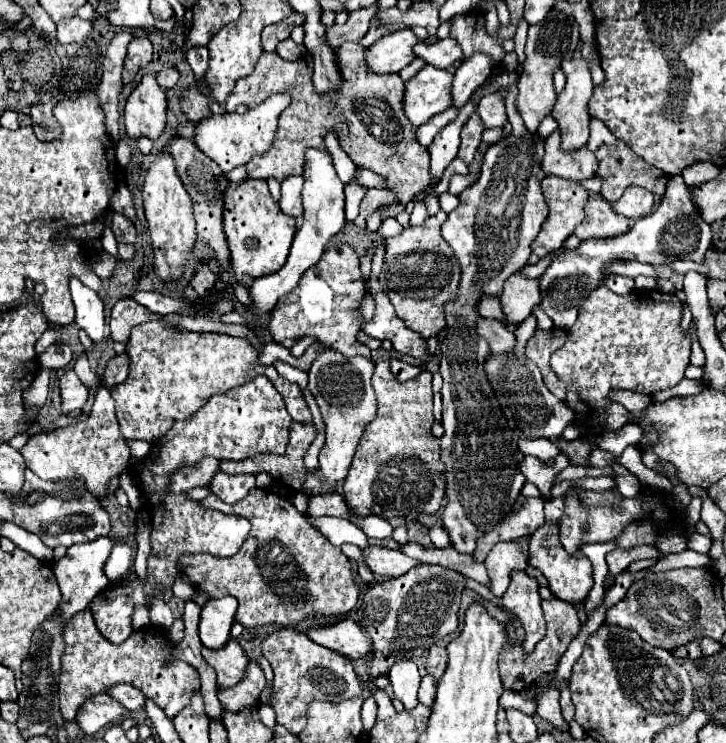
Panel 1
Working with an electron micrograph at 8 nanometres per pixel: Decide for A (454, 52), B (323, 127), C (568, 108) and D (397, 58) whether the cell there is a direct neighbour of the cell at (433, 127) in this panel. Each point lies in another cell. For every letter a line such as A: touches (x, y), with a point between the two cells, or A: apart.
A: apart
B: touches (418, 140)
C: apart
D: apart

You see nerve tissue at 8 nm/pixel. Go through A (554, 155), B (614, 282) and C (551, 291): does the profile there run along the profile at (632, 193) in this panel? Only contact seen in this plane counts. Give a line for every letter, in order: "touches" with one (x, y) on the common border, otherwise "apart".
A: apart
B: apart
C: touches (647, 213)

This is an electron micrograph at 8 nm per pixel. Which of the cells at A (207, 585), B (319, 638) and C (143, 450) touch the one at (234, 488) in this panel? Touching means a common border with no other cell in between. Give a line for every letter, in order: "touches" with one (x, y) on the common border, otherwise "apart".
A: touches (233, 503)
B: apart
C: apart

